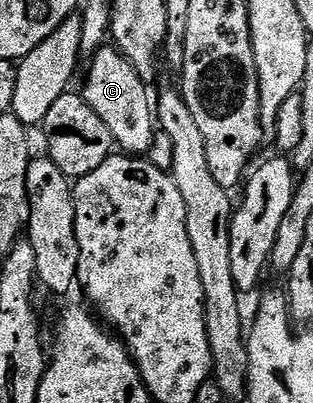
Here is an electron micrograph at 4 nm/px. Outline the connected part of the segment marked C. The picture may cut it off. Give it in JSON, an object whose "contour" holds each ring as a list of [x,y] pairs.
{"contour":[[[105,44],[94,58],[90,59],[91,68],[87,72],[87,83],[81,87],[83,98],[105,120],[109,128],[112,143],[119,146],[124,155],[147,156],[151,153],[153,136],[157,133],[157,115],[153,109],[153,98],[147,95],[148,83],[133,68],[131,61],[115,49],[114,45]]]}

